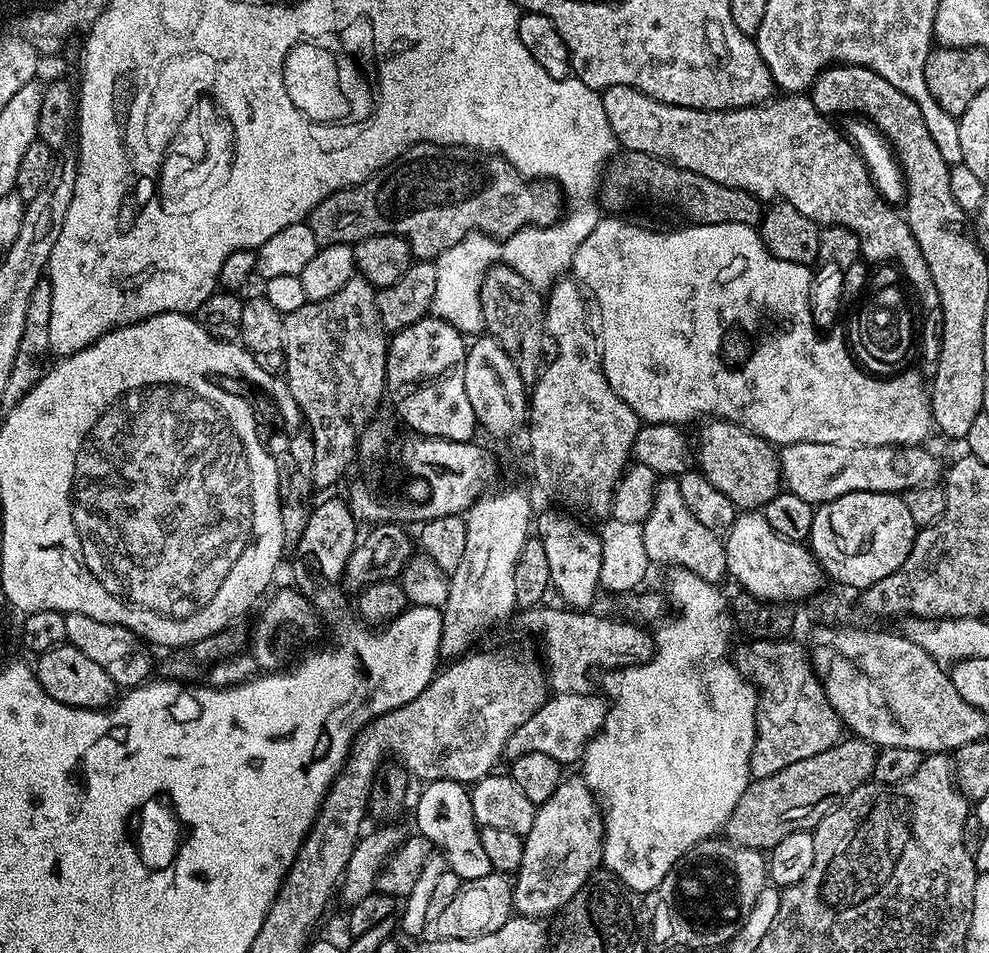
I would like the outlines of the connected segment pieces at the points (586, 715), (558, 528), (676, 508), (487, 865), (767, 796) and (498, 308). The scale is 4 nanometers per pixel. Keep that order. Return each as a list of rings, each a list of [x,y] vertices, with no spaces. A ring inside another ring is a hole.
[[[558,692],[549,695],[544,705],[530,718],[530,722],[522,722],[504,747],[504,756],[509,761],[516,760],[522,754],[537,752],[538,754],[550,754],[561,766],[568,766],[581,759],[584,747],[595,738],[604,725],[604,719],[608,713],[608,704],[597,694],[574,694],[573,692]]]
[[[549,508],[550,510],[544,511],[541,515],[537,515],[534,528],[537,539],[540,539],[545,547],[546,558],[549,559],[550,574],[553,589],[557,591],[561,600],[567,607],[574,610],[586,610],[592,606],[596,590],[600,588],[600,574],[602,564],[602,544],[599,533],[582,523],[578,522],[575,515],[568,513],[560,508]]]
[[[664,478],[657,483],[652,509],[642,527],[646,554],[653,565],[672,564],[673,569],[685,568],[690,574],[714,585],[719,585],[720,579],[725,579],[728,567],[724,541],[714,530],[706,530],[706,526],[702,526],[702,522],[698,522],[698,518],[686,510],[679,479]]]
[[[442,779],[429,781],[421,788],[422,792],[418,796],[416,806],[414,808],[414,820],[416,822],[417,833],[427,838],[439,851],[444,854],[446,864],[449,871],[458,874],[460,880],[473,881],[475,878],[484,878],[489,875],[494,869],[490,858],[486,855],[486,850],[481,844],[480,827],[476,822],[473,814],[472,797],[469,789],[452,779]]]
[[[848,736],[822,754],[792,762],[766,778],[751,779],[722,829],[725,839],[768,852],[787,834],[815,829],[828,812],[871,779],[876,754],[875,745],[868,740]]]
[[[496,262],[485,271],[484,279],[480,282],[480,301],[487,335],[496,339],[502,350],[510,354],[525,385],[535,384],[536,377],[546,364],[544,351],[550,348],[548,329],[544,326],[546,300],[541,289],[530,286],[530,282],[526,282],[518,270]]]

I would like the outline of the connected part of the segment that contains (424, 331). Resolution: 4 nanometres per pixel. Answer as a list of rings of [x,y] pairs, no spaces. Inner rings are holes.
[[[431,314],[389,339],[384,379],[386,396],[396,403],[397,414],[413,428],[413,433],[463,444],[475,437],[472,435],[478,432],[478,425],[474,406],[466,398],[464,381],[467,353],[468,344],[460,331]]]

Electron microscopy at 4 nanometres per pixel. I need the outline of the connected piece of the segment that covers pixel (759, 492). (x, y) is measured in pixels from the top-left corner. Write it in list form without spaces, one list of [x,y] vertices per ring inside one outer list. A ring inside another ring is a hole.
[[[712,418],[700,432],[700,441],[694,444],[694,460],[704,477],[738,510],[763,509],[770,498],[774,498],[782,491],[782,477],[780,475],[780,458],[777,449],[755,436],[753,432],[746,431],[742,426],[731,424],[728,420]]]

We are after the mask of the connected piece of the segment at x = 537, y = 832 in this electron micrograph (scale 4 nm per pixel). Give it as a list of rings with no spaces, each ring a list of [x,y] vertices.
[[[561,779],[558,790],[554,790],[554,794],[550,794],[550,798],[546,798],[546,802],[537,807],[534,826],[530,826],[527,836],[523,837],[523,842],[524,849],[522,850],[522,862],[520,863],[520,869],[514,874],[514,883],[512,884],[512,906],[521,916],[548,918],[548,915],[550,915],[551,912],[559,913],[564,905],[570,902],[570,898],[574,898],[574,894],[578,894],[578,890],[582,890],[582,886],[592,877],[593,872],[601,867],[604,858],[604,818],[602,815],[602,808],[596,797],[593,796],[591,788],[584,783],[583,779]]]

